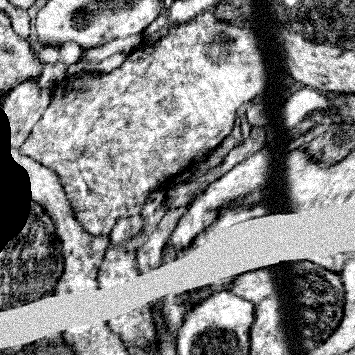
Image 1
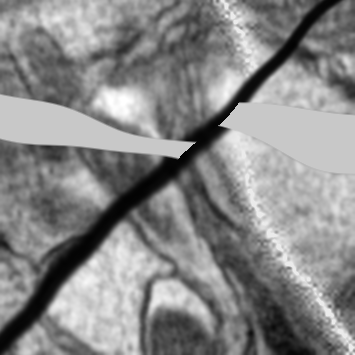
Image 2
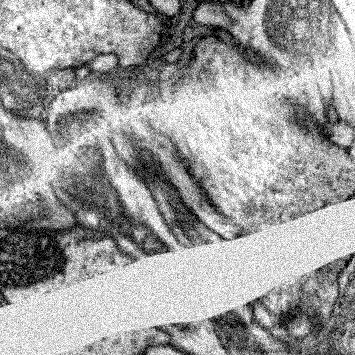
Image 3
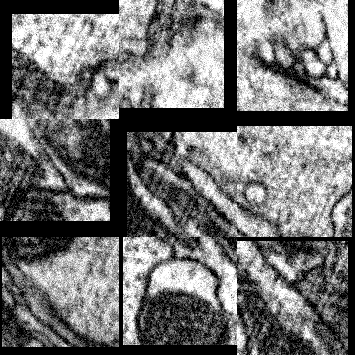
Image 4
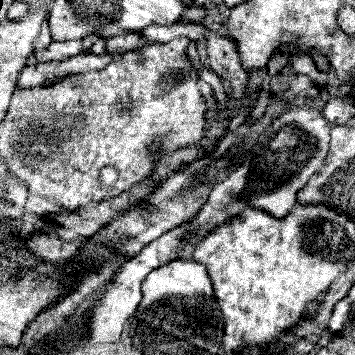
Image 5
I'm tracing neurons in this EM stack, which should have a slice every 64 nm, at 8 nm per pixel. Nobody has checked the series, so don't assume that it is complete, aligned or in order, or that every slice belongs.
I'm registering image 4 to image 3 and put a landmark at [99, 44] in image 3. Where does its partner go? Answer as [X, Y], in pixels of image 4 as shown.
[115, 45]

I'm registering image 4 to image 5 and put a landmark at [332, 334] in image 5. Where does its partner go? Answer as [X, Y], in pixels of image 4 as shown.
[26, 321]

